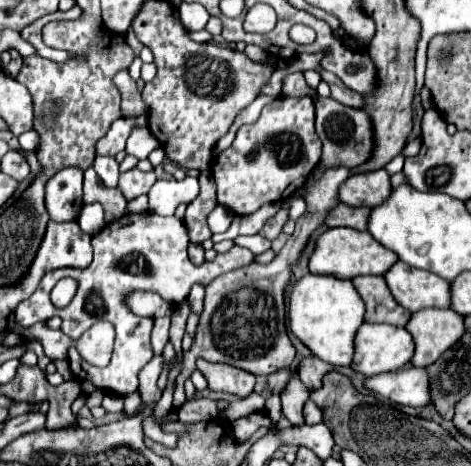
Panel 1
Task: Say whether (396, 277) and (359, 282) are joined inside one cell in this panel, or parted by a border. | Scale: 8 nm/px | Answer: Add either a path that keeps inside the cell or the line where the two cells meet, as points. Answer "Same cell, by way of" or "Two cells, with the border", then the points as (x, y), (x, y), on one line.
Two cells, with the border (384, 276), (396, 302), (400, 306), (406, 307), (412, 313)

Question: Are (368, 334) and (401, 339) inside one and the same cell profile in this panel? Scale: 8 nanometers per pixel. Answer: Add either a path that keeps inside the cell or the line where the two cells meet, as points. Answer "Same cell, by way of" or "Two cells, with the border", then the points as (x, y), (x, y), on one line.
Same cell, by way of (384, 342)

